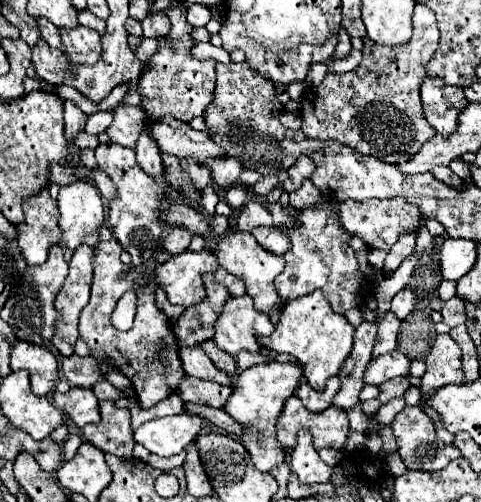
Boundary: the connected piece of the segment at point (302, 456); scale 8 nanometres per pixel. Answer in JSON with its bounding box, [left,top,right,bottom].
[290,431,330,483]

